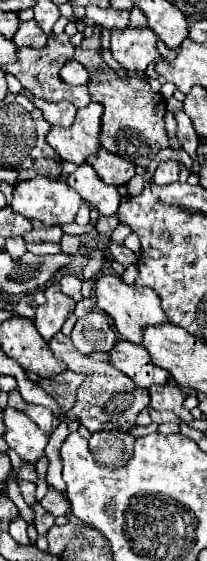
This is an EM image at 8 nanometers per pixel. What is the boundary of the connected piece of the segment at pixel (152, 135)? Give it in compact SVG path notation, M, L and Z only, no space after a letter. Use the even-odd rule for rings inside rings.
M94 25L94 34L91 38L85 38L81 46L75 48L75 60L83 64L91 76L89 82L89 94L91 102L103 104L103 126L101 126L101 146L117 154L121 158L131 160L137 166L147 168L151 160L157 156L159 150L169 148L169 136L165 130L165 98L151 90L151 86L135 76L129 76L127 80L121 80L99 56L99 37L101 26Z

